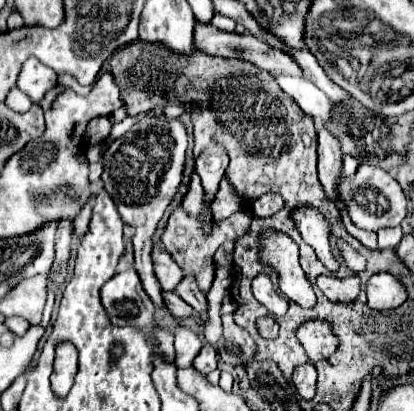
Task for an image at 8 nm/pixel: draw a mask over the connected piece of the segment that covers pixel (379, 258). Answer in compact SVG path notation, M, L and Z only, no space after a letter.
M354 237L348 239L348 241L350 241L352 247L356 247L356 249L366 257L366 261L368 261L368 267L360 273L360 279L362 279L364 285L366 285L366 281L368 281L374 273L386 271L384 265L392 265L392 251L390 251L390 253L388 253L388 251L370 251L370 249L366 249L360 241L356 241Z

